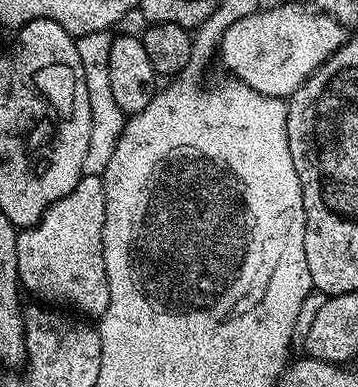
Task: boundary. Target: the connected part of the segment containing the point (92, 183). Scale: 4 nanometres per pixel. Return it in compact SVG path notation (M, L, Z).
M82 174L78 185L74 185L74 189L70 189L70 193L66 193L66 197L62 197L58 201L54 201L54 205L50 205L46 209L44 216L36 222L34 227L25 227L17 234L16 237L16 277L20 281L21 288L25 292L28 291L32 295L37 295L37 300L43 301L48 305L55 305L60 309L71 309L73 312L79 313L84 317L99 317L106 313L106 309L110 305L110 285L106 277L106 265L104 264L104 250L102 249L102 229L106 221L106 189L104 181L98 175Z

